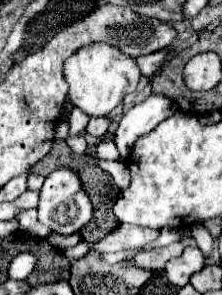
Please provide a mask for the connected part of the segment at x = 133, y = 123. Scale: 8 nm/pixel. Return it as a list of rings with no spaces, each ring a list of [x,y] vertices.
[[[152,94],[144,102],[134,104],[122,116],[118,130],[116,130],[116,138],[114,138],[114,144],[122,156],[122,162],[128,160],[128,156],[134,148],[134,142],[138,138],[142,138],[144,134],[148,134],[162,120],[166,120],[166,116],[174,114],[174,110],[176,110],[174,104],[170,108],[170,100],[166,100],[166,96],[158,96],[158,94]]]

